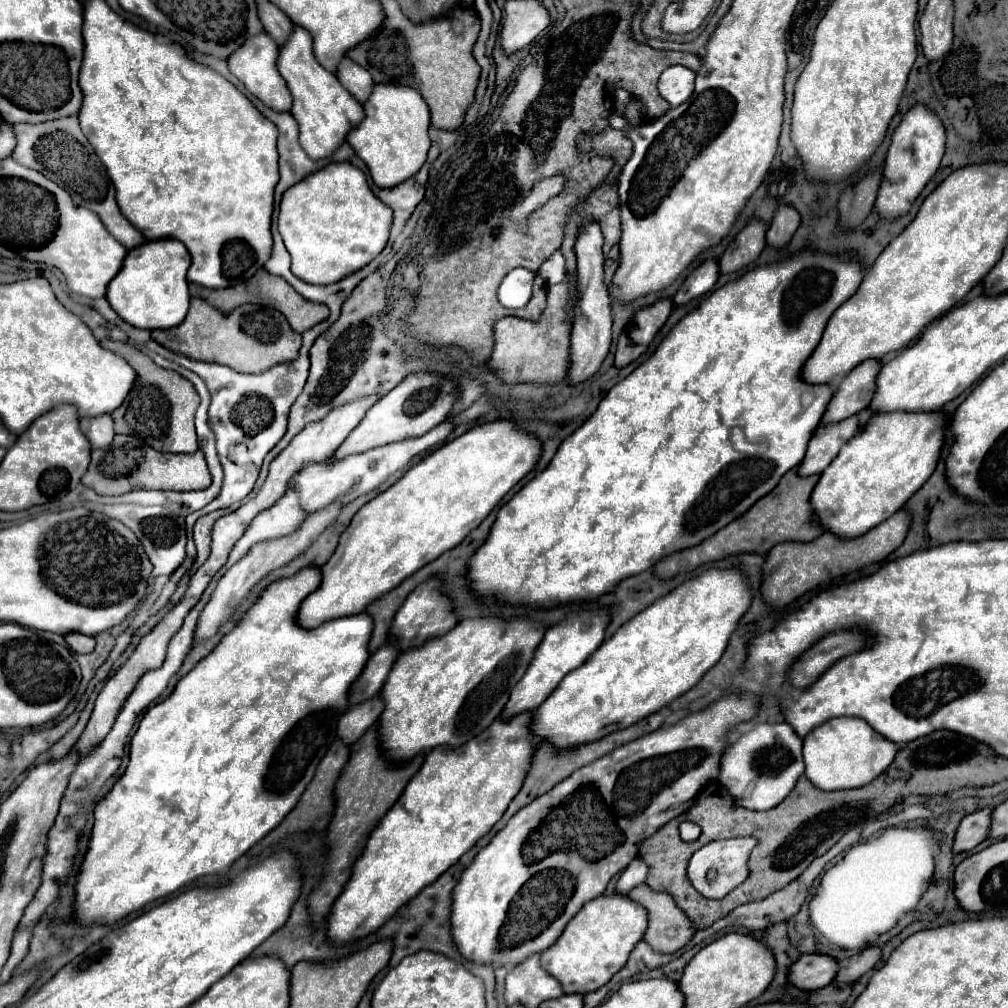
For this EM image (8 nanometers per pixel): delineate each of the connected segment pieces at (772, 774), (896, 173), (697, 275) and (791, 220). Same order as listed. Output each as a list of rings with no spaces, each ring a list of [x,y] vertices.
[[[757,724],[753,730],[745,732],[721,760],[719,782],[731,792],[739,806],[749,810],[769,810],[775,808],[783,798],[795,788],[795,782],[805,772],[801,756],[803,740],[787,724]]]
[[[923,104],[913,106],[895,128],[891,146],[885,158],[883,180],[879,184],[875,210],[881,220],[897,220],[905,216],[917,196],[923,192],[925,184],[933,178],[945,152],[945,128],[941,120]]]
[[[707,260],[705,264],[701,264],[691,276],[687,276],[687,280],[681,284],[679,292],[673,296],[673,304],[675,306],[683,306],[703,294],[707,294],[713,284],[719,278],[719,266],[715,260]]]
[[[793,206],[779,208],[775,212],[771,228],[767,230],[767,246],[775,248],[775,250],[785,248],[789,244],[791,236],[795,234],[797,226],[799,226],[799,214],[797,214],[797,210],[793,210]]]

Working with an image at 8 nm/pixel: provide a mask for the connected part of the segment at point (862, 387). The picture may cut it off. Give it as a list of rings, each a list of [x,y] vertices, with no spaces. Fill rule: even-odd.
[[[871,360],[863,362],[863,366],[859,364],[851,374],[847,374],[839,382],[833,400],[827,404],[821,422],[841,422],[843,418],[849,418],[867,408],[875,392],[875,380],[879,368],[881,368],[879,362]]]

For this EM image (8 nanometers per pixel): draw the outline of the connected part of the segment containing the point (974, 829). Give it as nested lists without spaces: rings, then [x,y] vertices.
[[[991,808],[977,810],[961,820],[961,824],[955,830],[955,842],[953,842],[953,854],[969,852],[979,842],[987,838],[987,828],[991,824]]]

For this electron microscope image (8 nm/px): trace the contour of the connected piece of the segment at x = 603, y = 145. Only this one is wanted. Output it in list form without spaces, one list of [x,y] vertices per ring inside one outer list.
[[[607,128],[601,134],[593,134],[593,136],[583,136],[581,148],[585,150],[597,150],[597,152],[605,152],[615,160],[615,166],[611,170],[611,174],[607,176],[607,182],[615,180],[623,168],[623,164],[629,160],[631,156],[631,140],[627,138],[627,134],[623,130],[613,130]]]

